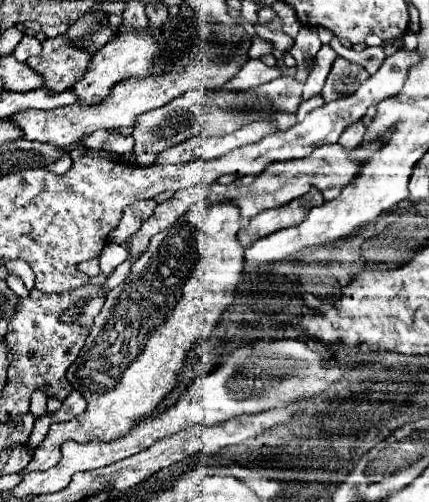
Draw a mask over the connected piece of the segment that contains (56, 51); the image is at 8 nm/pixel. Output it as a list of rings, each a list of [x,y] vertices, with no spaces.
[[[65,36],[45,38],[41,42],[43,54],[27,60],[31,70],[35,70],[43,78],[45,84],[43,88],[49,90],[51,94],[75,86],[75,82],[85,74],[87,64],[91,60],[91,54],[67,46],[65,42],[67,42]]]

